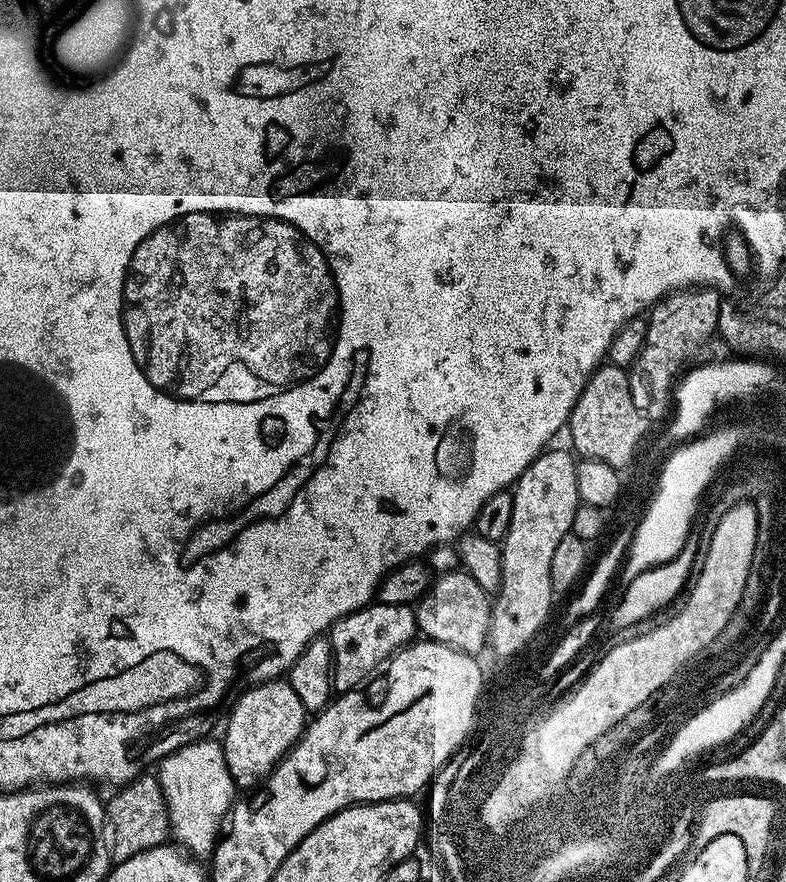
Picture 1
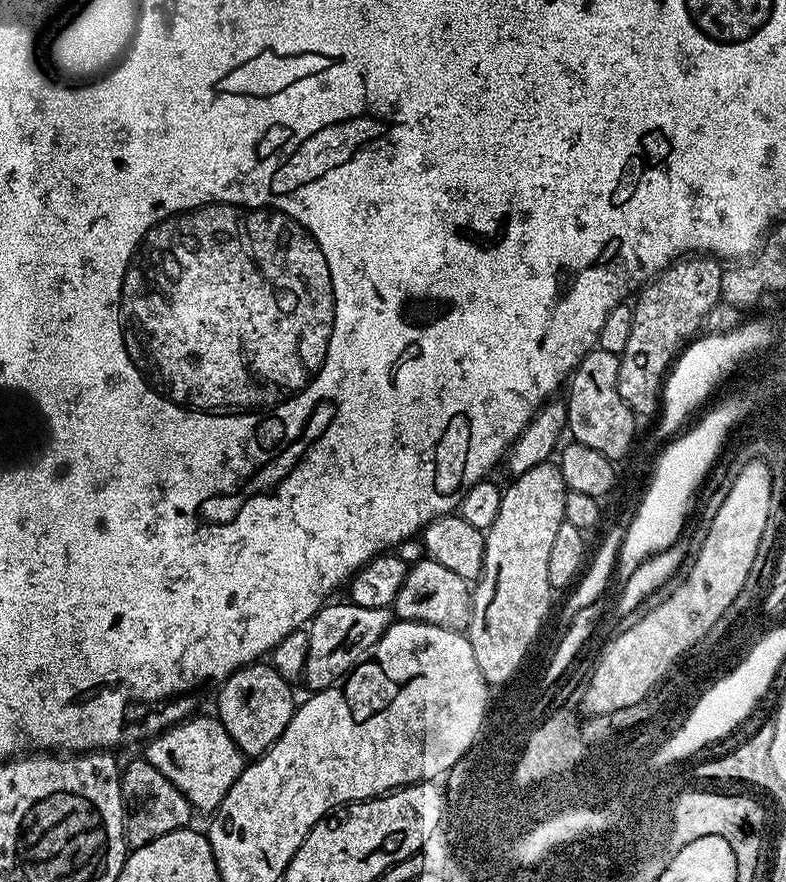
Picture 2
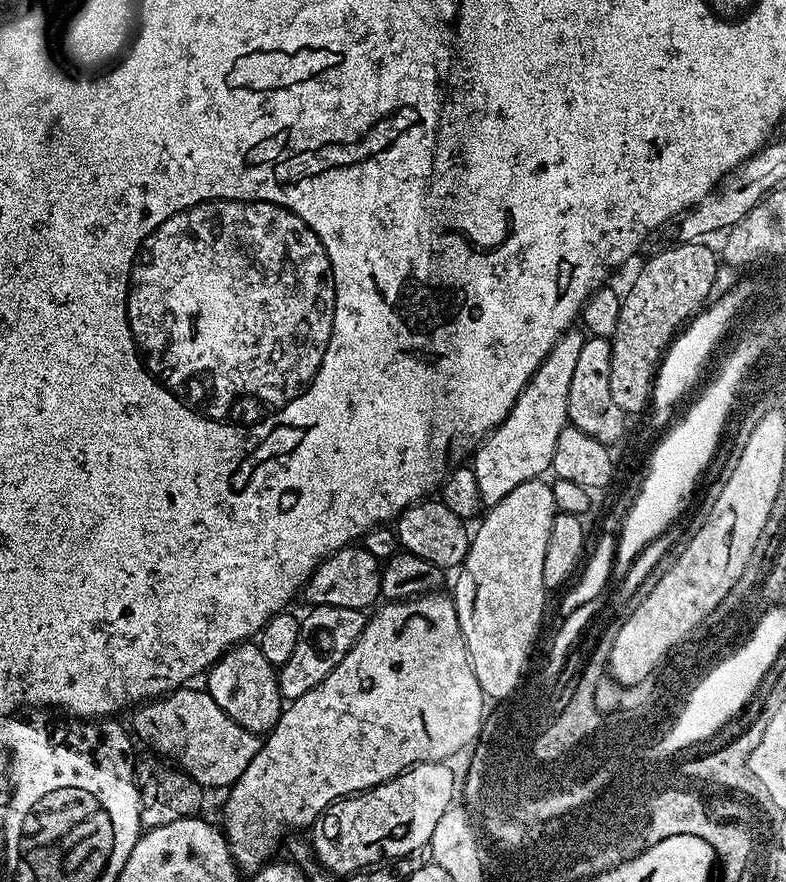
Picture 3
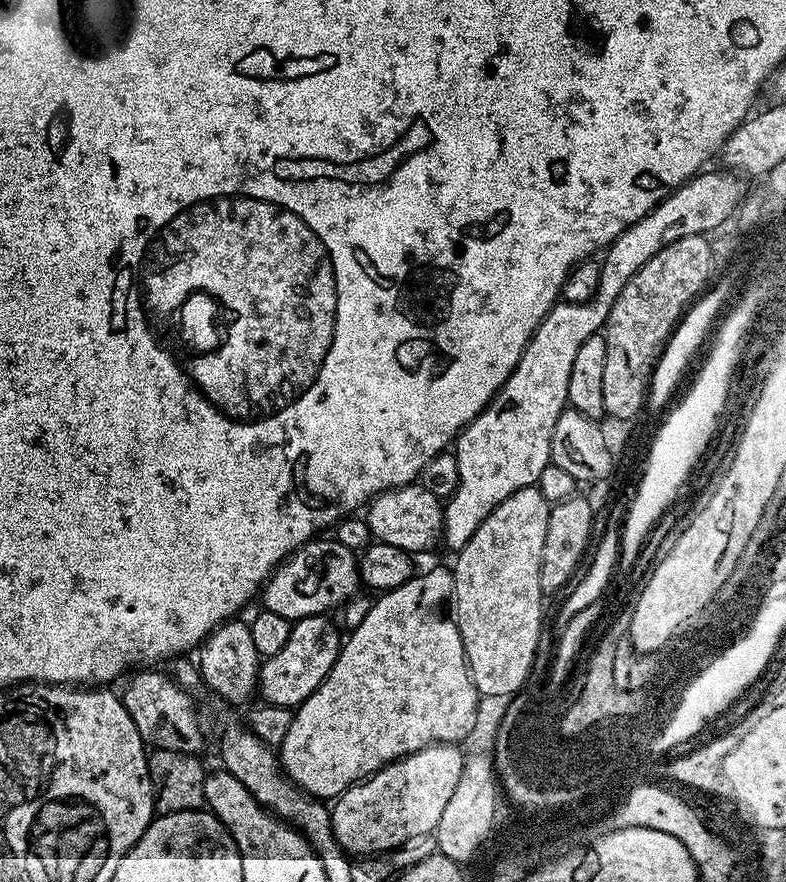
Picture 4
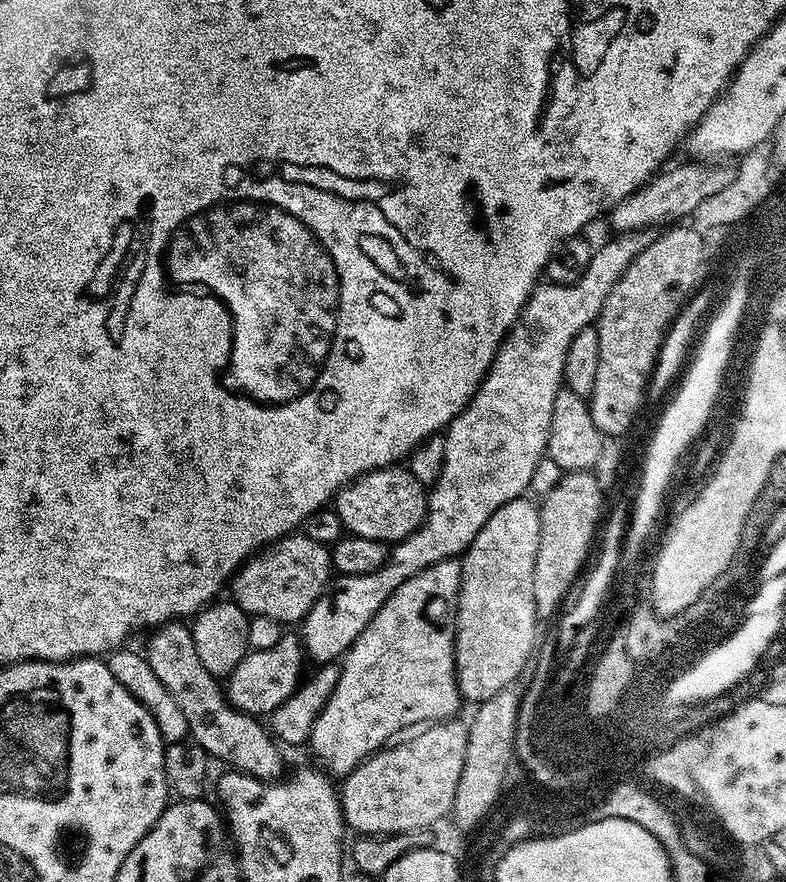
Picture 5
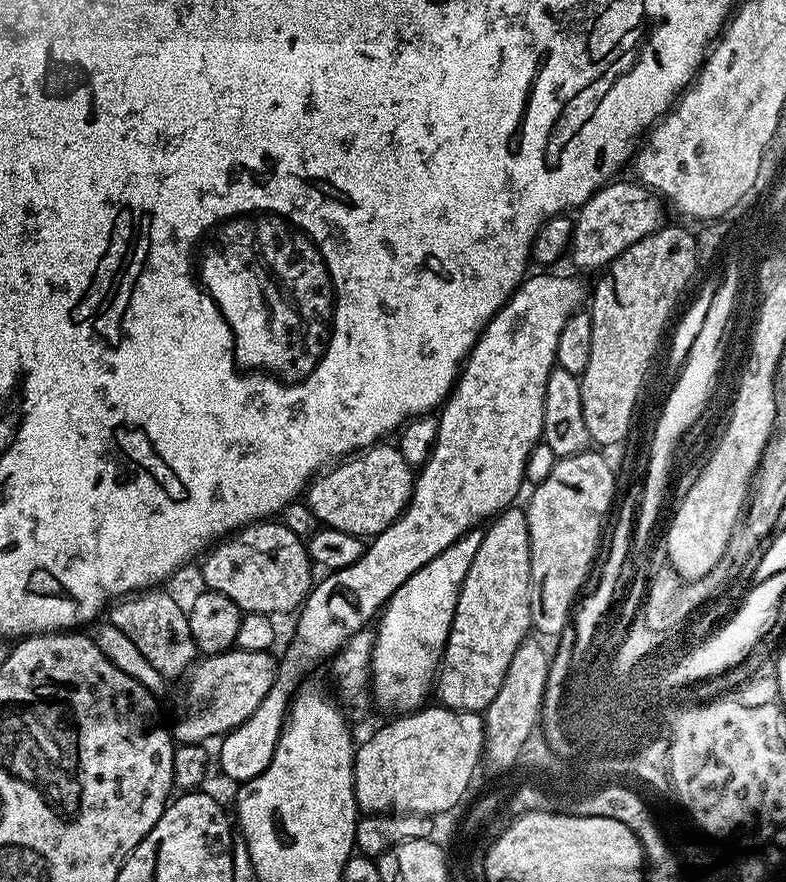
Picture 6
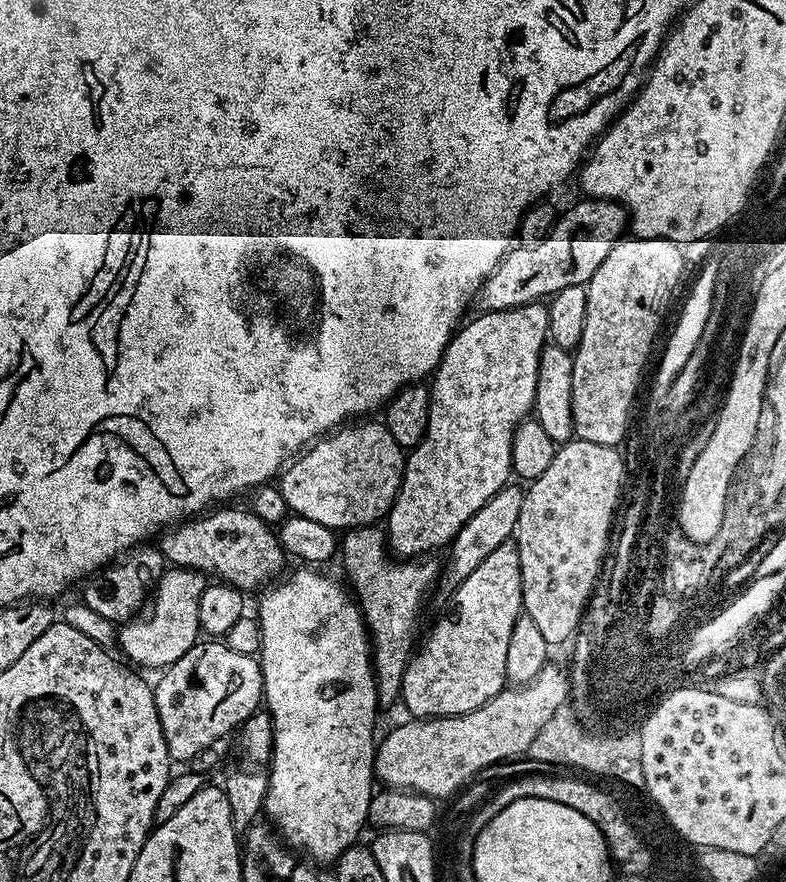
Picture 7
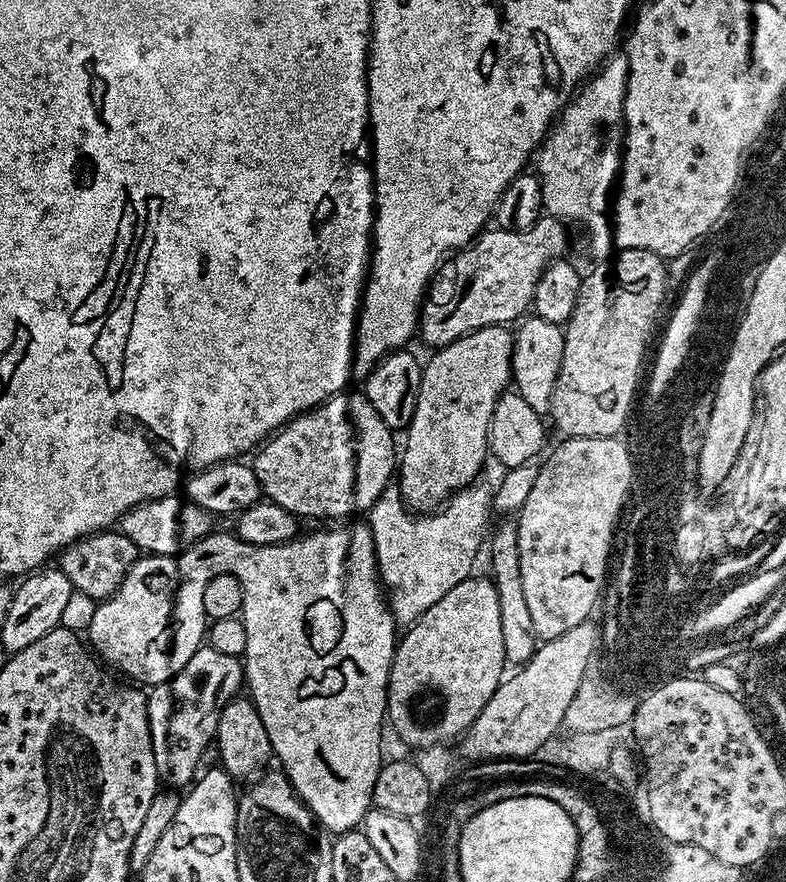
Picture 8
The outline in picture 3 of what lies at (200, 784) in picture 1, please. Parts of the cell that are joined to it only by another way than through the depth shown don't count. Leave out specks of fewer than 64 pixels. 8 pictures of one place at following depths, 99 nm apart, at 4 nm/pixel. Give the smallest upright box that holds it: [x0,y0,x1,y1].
[131,686,262,790]

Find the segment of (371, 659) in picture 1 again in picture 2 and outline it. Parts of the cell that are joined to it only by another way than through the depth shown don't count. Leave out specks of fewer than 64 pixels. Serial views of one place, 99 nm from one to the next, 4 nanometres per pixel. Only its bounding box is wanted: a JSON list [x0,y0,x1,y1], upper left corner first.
[302,602,394,693]

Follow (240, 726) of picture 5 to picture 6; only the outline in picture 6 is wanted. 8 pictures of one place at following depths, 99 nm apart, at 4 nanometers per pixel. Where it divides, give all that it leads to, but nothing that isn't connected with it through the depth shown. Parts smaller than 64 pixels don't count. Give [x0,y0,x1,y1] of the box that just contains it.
[106,586,198,681]

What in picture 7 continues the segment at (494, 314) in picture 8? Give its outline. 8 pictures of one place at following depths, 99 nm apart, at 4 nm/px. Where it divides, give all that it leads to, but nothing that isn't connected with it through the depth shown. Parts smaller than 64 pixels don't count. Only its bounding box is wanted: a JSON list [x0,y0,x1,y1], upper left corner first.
[478,198,628,312]

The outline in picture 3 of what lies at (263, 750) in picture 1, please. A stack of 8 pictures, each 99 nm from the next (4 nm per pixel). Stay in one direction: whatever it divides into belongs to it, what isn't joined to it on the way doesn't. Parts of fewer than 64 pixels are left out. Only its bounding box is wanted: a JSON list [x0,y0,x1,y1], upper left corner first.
[206,642,282,734]

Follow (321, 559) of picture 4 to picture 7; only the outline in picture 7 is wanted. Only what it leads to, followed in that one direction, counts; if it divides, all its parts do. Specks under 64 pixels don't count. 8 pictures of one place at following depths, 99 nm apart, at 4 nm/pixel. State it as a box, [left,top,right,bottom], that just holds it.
[159,506,286,589]

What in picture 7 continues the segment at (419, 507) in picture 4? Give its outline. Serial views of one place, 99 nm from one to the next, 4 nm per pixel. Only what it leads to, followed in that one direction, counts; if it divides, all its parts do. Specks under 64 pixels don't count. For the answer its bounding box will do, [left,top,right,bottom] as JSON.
[278,418,406,530]

